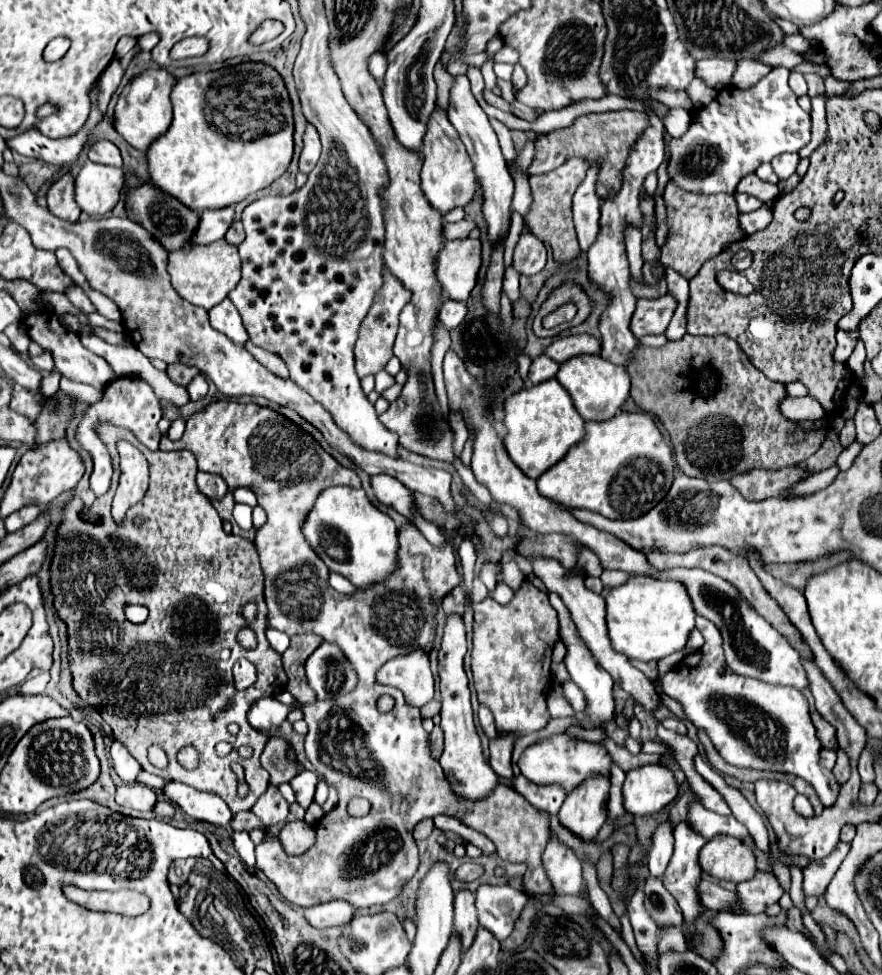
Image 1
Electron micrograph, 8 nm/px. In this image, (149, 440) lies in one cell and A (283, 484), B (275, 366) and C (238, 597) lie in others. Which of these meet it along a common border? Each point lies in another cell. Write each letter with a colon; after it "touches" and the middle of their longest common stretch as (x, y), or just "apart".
A: touches (159, 440)
B: apart
C: touches (109, 452)

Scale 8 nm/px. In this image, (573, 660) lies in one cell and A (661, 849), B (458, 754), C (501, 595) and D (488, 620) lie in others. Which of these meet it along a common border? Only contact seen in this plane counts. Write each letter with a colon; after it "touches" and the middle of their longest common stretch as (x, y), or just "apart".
A: apart
B: apart
C: apart
D: touches (556, 614)

